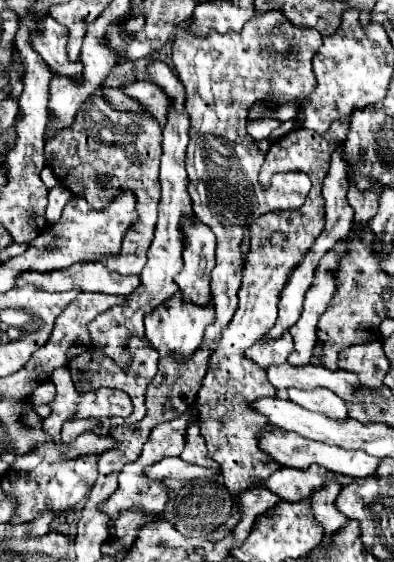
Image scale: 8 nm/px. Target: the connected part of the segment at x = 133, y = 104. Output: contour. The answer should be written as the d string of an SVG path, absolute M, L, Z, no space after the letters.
M102 86L102 96L108 100L108 104L118 110L118 112L130 112L130 114L142 114L142 108L138 104L138 100L126 96L120 88L108 88L108 86Z

